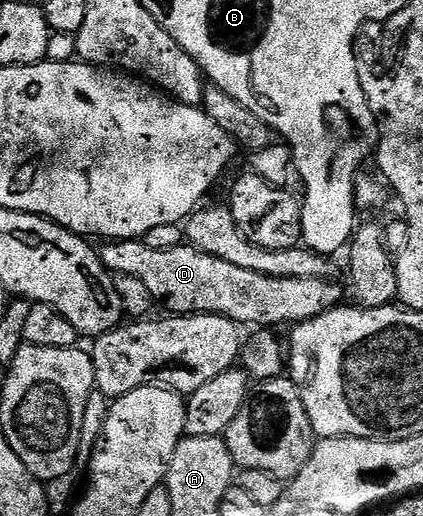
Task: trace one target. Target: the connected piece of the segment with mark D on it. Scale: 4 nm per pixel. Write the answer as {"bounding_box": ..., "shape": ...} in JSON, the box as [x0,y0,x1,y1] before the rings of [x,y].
{"bounding_box":[99,240,342,330],"shape":[[[119,240],[109,242],[100,249],[99,255],[102,263],[110,273],[118,277],[125,276],[130,281],[149,291],[154,301],[162,304],[169,314],[179,316],[191,316],[198,312],[226,316],[235,323],[248,326],[257,324],[262,329],[269,330],[273,324],[302,324],[311,318],[319,318],[319,314],[330,312],[342,303],[341,288],[333,278],[275,278],[267,274],[255,274],[255,270],[243,270],[243,266],[235,266],[231,262],[223,262],[223,258],[215,258],[215,254],[203,254],[198,248],[189,247],[188,243],[180,244],[178,248],[171,250],[151,250],[141,240]]]}

